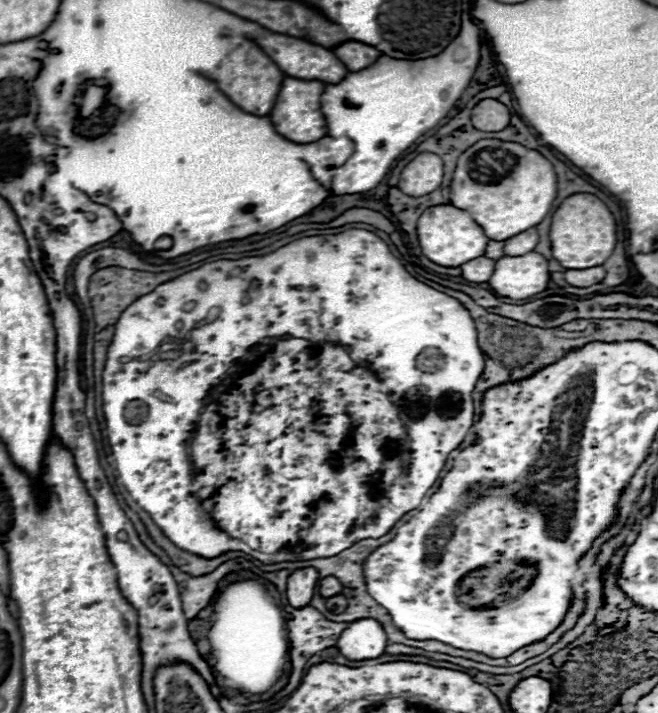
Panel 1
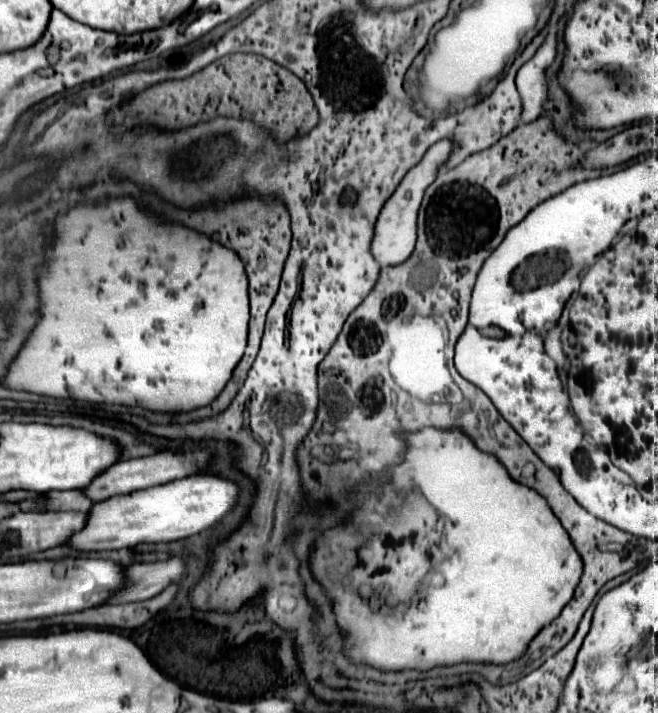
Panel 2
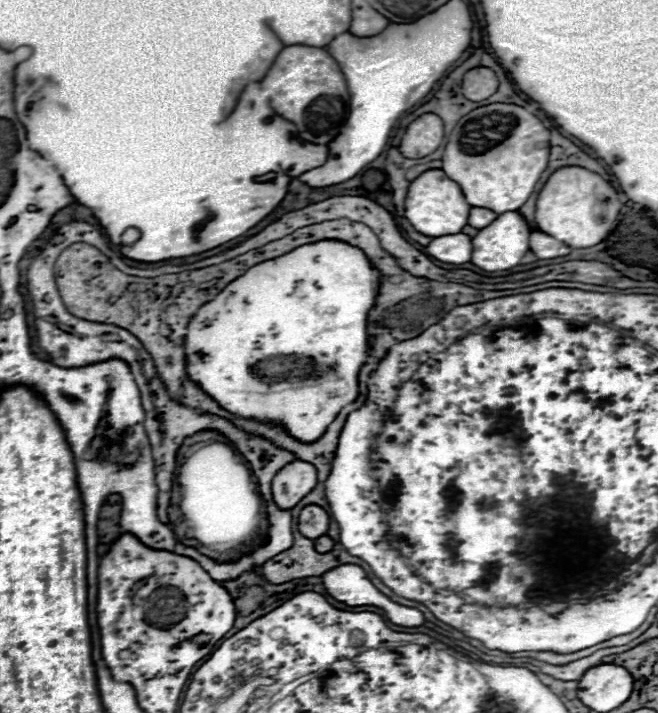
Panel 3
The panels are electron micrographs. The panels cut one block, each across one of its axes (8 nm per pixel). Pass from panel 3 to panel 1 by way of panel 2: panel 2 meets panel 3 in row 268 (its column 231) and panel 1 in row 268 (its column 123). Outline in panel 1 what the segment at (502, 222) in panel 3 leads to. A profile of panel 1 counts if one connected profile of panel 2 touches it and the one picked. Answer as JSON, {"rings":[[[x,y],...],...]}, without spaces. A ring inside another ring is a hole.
{"rings":[[[528,252],[528,256],[502,256],[494,264],[494,274],[488,280],[494,294],[512,300],[528,300],[544,292],[548,282],[548,260],[536,252]]]}

